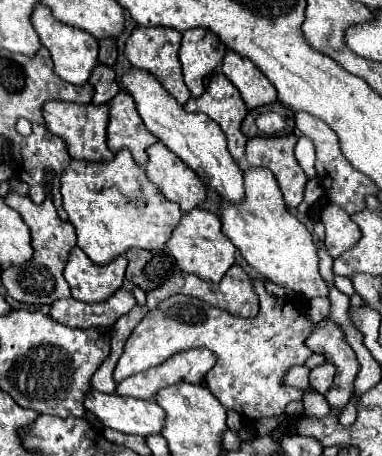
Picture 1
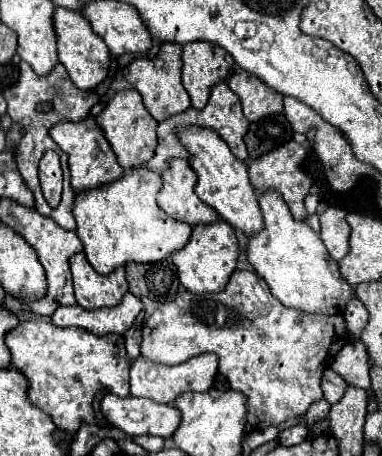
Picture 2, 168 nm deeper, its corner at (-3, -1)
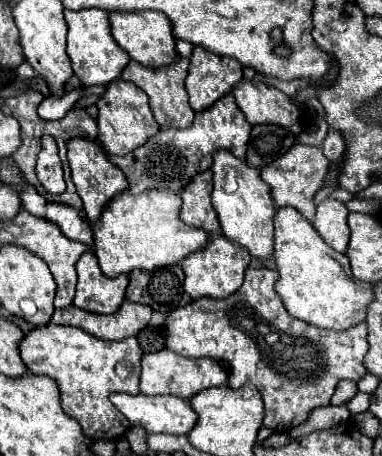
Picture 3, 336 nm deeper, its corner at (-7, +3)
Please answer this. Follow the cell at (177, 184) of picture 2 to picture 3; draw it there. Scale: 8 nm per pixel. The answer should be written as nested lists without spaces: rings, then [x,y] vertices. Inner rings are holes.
[[[211,170],[199,172],[199,176],[193,176],[189,184],[183,186],[183,192],[179,192],[183,204],[181,204],[181,220],[185,224],[191,224],[195,228],[201,228],[209,234],[219,232],[219,220],[217,212],[211,206]]]

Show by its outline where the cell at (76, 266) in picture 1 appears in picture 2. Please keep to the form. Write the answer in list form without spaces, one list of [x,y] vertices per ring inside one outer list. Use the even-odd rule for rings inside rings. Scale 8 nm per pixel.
[[[83,252],[71,258],[71,272],[77,304],[87,310],[113,308],[121,302],[123,294],[127,292],[125,268],[117,268],[115,272],[101,276],[91,268]]]

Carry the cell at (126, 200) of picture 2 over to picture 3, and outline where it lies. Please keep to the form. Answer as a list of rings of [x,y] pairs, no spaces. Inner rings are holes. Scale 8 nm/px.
[[[147,190],[141,194],[131,194],[131,192],[121,192],[117,194],[113,200],[109,200],[103,206],[103,212],[99,216],[99,220],[91,222],[93,228],[93,250],[95,256],[99,260],[99,266],[103,270],[105,276],[115,278],[119,274],[129,274],[135,268],[143,268],[143,270],[155,270],[155,268],[163,268],[163,266],[171,266],[181,262],[187,254],[203,248],[209,240],[209,234],[201,228],[195,226],[187,226],[185,222],[179,220],[179,208],[181,208],[181,198],[175,192],[167,192],[167,190]]]

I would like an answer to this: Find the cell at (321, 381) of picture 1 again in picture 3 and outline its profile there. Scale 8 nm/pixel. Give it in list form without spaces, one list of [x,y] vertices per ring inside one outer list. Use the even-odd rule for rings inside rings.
[[[341,380],[339,382],[339,388],[335,390],[335,394],[333,394],[333,398],[331,398],[331,404],[333,406],[341,406],[341,404],[345,404],[345,402],[349,402],[353,396],[357,394],[357,382],[353,380]]]

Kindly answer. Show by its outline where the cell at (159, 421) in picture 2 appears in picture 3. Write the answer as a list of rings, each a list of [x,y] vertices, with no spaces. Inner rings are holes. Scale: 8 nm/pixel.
[[[111,394],[109,398],[133,426],[141,426],[149,434],[187,434],[197,422],[189,402],[177,396]]]

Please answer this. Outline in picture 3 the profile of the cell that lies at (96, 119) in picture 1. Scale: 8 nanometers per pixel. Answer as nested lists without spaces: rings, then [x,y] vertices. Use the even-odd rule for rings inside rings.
[[[83,136],[67,140],[67,158],[69,158],[69,166],[71,166],[73,184],[75,184],[77,192],[79,192],[79,196],[81,196],[81,200],[83,200],[83,210],[85,210],[89,222],[93,222],[93,220],[99,218],[103,206],[113,196],[127,190],[127,178],[125,178],[121,168],[117,168],[115,164],[109,162],[105,150],[101,148],[101,144],[97,140],[83,138]]]

